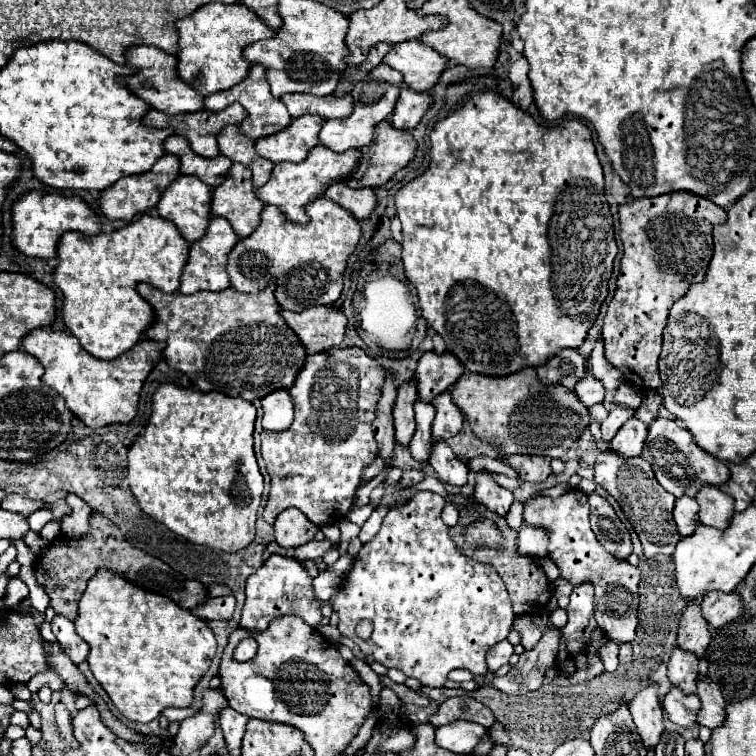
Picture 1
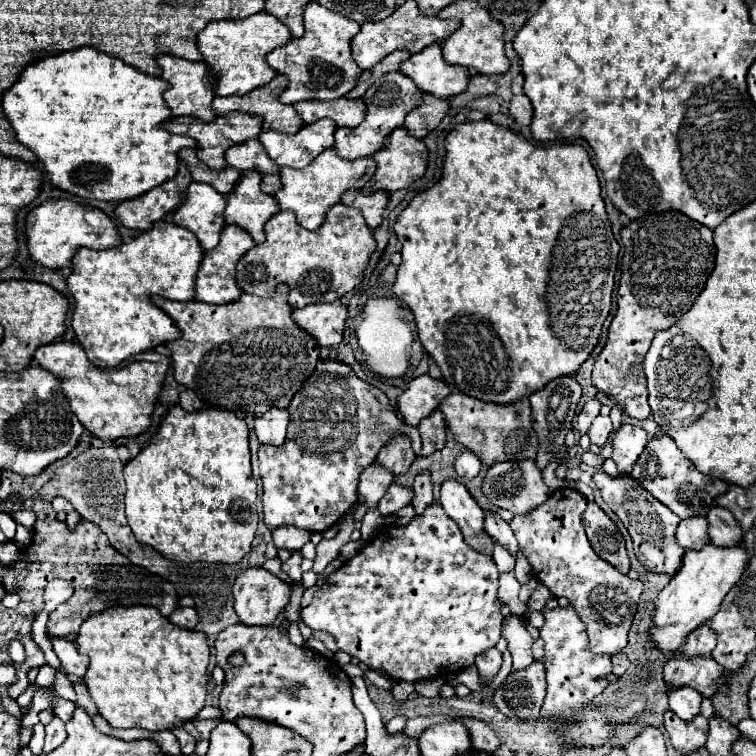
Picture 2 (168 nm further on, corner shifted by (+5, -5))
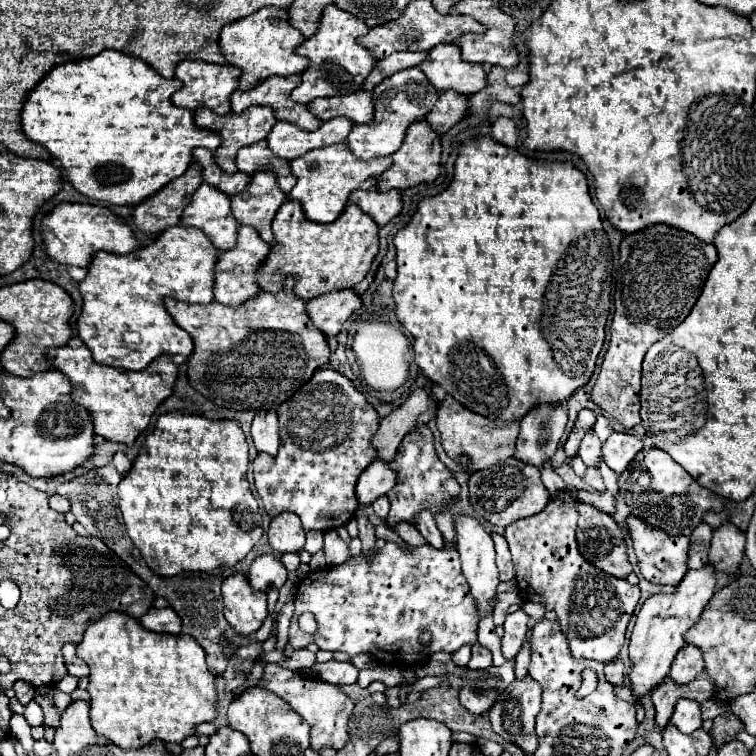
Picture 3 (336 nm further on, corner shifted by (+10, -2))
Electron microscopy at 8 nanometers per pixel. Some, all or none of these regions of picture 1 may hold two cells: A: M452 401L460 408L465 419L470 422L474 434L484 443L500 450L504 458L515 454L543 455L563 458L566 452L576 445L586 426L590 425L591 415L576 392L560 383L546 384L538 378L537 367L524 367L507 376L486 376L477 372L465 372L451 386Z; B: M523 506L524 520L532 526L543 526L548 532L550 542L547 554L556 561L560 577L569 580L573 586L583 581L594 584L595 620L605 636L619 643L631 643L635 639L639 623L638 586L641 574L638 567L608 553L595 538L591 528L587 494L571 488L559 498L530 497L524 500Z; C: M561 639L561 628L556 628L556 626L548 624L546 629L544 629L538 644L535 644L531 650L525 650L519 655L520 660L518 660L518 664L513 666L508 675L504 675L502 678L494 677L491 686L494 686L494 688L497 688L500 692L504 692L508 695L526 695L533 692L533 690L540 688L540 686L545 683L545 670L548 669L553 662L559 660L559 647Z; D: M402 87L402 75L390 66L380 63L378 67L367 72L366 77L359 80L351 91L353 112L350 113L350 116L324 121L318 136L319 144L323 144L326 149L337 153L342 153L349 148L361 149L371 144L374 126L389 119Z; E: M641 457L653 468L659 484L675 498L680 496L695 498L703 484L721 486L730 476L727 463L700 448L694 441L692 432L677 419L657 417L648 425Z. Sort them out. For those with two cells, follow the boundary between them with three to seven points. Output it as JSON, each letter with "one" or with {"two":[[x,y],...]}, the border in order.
{"A":"one","B":"one","C":"one","D":"one","E":"one"}

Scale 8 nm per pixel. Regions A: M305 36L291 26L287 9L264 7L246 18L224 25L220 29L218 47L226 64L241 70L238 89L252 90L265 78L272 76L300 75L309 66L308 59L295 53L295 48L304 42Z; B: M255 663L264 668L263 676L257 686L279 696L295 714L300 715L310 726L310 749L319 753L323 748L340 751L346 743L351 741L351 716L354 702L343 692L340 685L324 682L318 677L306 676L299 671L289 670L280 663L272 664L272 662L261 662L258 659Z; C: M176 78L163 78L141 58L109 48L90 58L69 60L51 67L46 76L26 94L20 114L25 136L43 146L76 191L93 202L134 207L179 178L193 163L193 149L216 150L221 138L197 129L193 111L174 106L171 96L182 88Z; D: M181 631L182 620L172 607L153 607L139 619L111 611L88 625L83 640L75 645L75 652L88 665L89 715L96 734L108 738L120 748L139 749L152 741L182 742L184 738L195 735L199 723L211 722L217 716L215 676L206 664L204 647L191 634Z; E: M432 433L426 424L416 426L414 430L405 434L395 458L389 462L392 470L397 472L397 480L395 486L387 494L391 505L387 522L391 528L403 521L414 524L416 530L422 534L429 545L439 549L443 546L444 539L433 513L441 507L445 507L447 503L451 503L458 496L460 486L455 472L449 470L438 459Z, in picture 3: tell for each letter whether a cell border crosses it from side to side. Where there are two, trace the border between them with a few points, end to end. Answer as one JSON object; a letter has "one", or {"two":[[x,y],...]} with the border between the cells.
{"A":"one","B":"one","C":"one","D":{"two":[[139,618],[141,625],[153,631],[180,633]]},"E":{"two":[[432,513],[426,508],[422,509],[413,518],[414,523]]}}

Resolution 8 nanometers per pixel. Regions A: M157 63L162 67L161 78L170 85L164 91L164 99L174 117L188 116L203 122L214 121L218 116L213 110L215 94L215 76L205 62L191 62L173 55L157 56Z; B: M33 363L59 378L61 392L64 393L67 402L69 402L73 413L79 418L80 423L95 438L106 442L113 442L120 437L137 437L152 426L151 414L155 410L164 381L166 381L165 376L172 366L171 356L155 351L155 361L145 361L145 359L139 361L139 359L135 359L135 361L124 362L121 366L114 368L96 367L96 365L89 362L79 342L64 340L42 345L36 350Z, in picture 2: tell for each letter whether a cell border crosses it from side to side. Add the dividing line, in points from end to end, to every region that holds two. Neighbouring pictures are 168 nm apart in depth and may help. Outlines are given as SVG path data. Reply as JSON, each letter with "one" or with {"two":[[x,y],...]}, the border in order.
{"A":"one","B":"one"}

